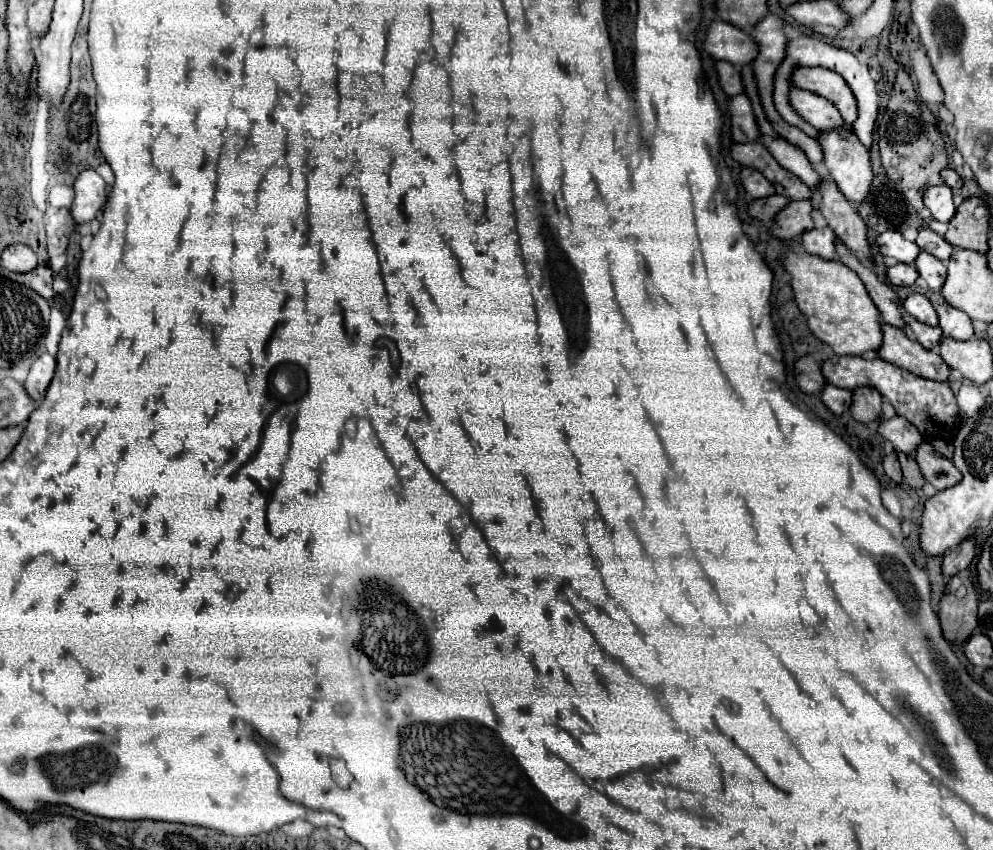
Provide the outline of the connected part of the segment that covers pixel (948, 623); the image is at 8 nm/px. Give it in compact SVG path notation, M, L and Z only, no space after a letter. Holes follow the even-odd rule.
M953 577L939 601L939 621L943 637L951 645L961 645L977 627L977 593L973 595L971 579ZM975 607L975 613L973 613Z

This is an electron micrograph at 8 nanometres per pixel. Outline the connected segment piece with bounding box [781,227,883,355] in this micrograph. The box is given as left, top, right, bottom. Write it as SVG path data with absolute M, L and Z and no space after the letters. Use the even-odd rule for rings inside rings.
M829 227L811 229L801 235L801 247L807 253L783 253L783 269L791 275L791 289L795 293L795 303L799 311L807 317L809 331L823 343L831 345L837 355L859 355L863 351L877 351L881 345L881 325L879 311L871 301L865 285L855 271L837 261L835 253L835 233ZM831 243L831 261L829 261ZM819 255L819 257L817 257Z

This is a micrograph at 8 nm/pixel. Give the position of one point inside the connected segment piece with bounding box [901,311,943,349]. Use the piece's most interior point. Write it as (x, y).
(928, 336)

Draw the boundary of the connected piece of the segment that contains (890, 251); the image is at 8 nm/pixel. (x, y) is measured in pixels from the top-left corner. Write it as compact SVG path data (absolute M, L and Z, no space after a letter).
M887 229L881 235L877 235L875 245L879 247L879 251L887 257L895 257L901 263L913 263L915 257L919 255L919 247L907 239L903 239L903 235L895 229Z

